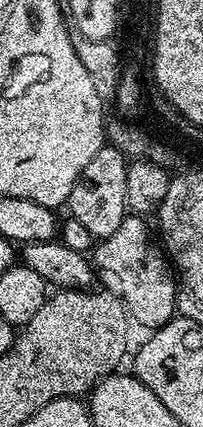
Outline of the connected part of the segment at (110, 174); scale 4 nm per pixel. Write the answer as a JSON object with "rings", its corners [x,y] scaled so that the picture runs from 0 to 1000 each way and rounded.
{"rings":[[[517,342],[424,379],[424,398],[365,426],[365,436],[335,457],[325,480],[330,504],[350,513],[404,520],[424,539],[478,557],[517,557],[562,546],[601,525],[621,499],[635,494],[621,473],[621,407],[631,405],[635,377],[591,354],[547,342]]]}

